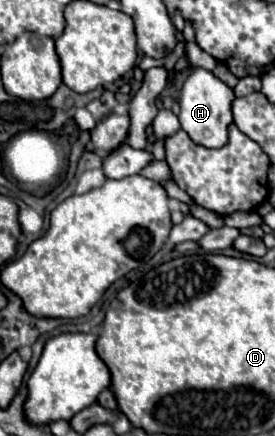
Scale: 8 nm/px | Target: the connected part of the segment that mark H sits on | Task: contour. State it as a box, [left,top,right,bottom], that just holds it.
[180,68,234,148]

